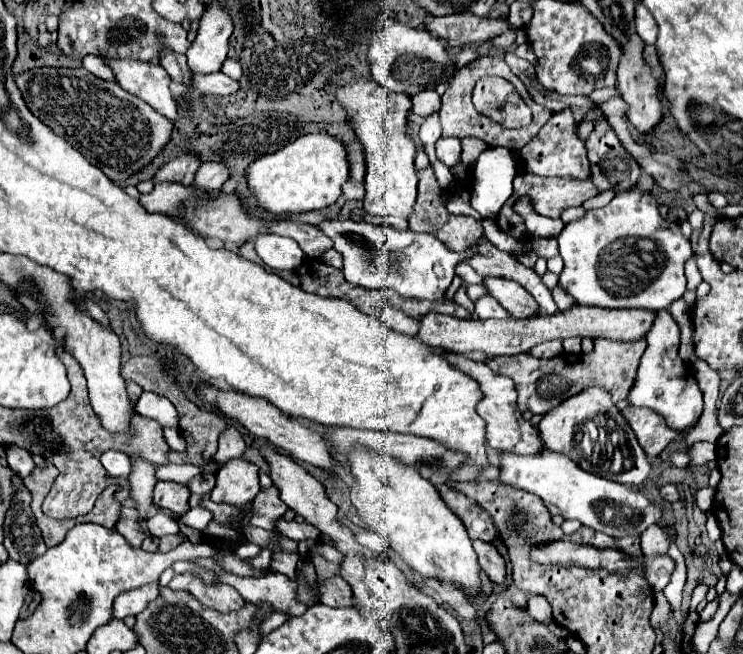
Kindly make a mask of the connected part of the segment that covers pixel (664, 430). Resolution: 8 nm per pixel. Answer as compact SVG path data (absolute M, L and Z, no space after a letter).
M627 407L621 411L621 415L635 431L639 445L651 459L657 457L677 437L677 431L669 429L665 421L661 421L661 417L657 417L657 413L653 413L651 409Z

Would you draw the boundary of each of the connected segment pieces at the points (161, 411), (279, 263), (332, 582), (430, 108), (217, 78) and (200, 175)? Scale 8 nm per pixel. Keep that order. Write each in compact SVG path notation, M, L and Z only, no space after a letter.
M143 393L139 397L139 415L157 421L161 427L179 429L179 413L175 411L173 403L155 393Z
M281 235L257 237L255 249L263 263L275 271L295 271L305 259L305 253L299 249L297 241Z
M333 575L329 579L317 581L317 589L319 589L319 595L321 595L321 603L325 603L325 605L331 605L331 607L353 605L351 589L343 581L341 575Z
M425 89L425 91L417 93L411 101L413 101L413 113L415 115L429 115L429 113L437 111L441 105L441 97L435 89Z
M209 73L205 77L193 77L193 87L209 95L231 95L237 93L239 83L223 73Z
M203 163L195 175L195 185L205 191L217 191L229 179L229 169L223 163Z

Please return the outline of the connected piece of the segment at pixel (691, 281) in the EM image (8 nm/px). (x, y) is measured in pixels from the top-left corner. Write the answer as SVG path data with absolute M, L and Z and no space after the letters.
M691 259L691 261L685 263L685 277L687 277L687 289L689 291L695 291L699 287L699 283L703 281L701 273L699 273L699 269L695 265L695 259Z

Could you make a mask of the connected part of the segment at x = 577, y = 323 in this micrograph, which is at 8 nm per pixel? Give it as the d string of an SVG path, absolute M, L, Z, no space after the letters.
M575 305L565 313L555 315L539 315L533 319L505 319L505 321L473 321L473 319L457 319L449 315L429 313L421 319L419 339L431 347L439 347L453 353L471 353L483 351L487 355L519 355L527 353L533 345L545 343L551 339L567 339L567 337L603 337L617 343L633 343L643 339L653 327L657 313L649 309L593 309Z

